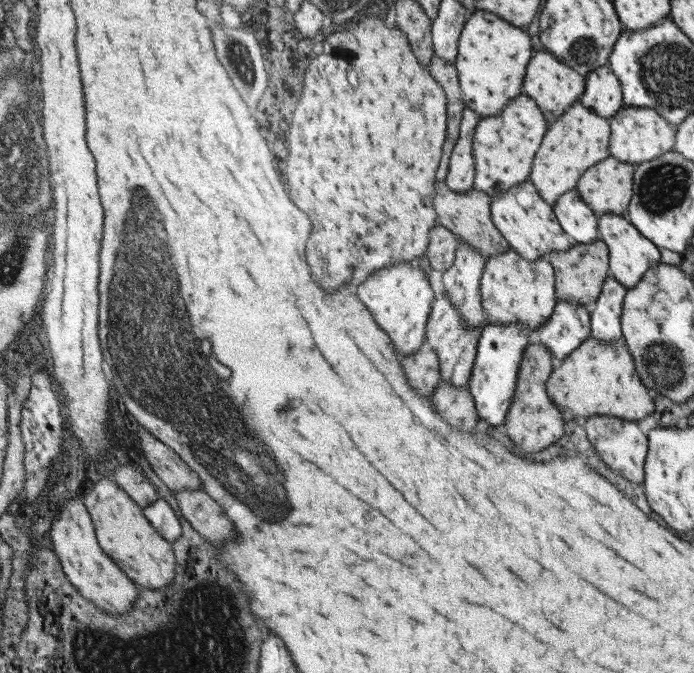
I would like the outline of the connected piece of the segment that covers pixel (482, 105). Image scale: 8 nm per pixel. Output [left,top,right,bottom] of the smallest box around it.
[454,10,531,118]

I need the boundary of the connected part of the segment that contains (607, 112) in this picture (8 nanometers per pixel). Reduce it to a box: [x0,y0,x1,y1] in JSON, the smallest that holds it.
[580,64,624,118]

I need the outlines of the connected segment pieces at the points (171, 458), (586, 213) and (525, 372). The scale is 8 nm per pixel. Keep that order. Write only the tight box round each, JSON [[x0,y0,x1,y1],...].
[[138,428,202,491],[553,189,599,243],[504,343,564,452]]

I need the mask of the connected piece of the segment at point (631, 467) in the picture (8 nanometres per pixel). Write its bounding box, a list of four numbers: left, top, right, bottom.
[583,415,649,483]

